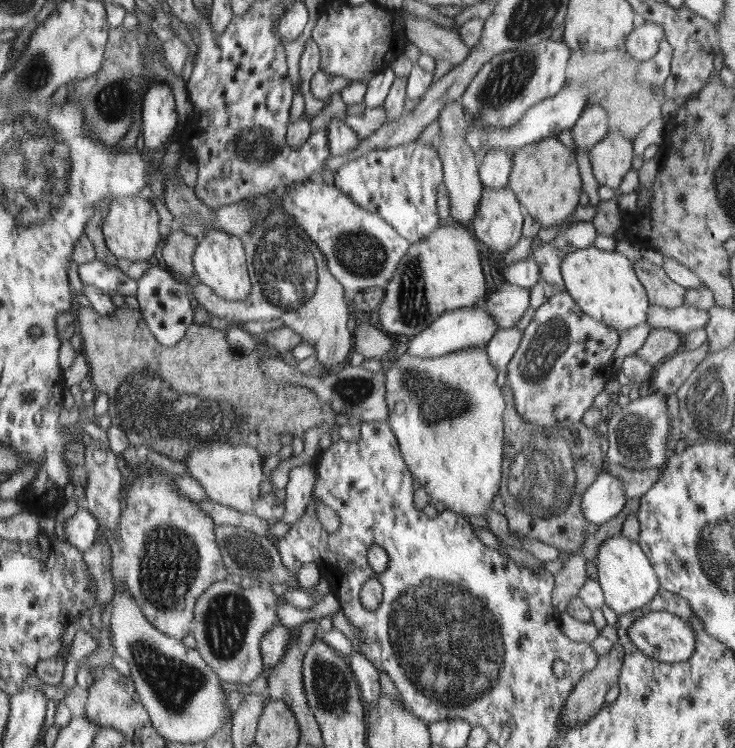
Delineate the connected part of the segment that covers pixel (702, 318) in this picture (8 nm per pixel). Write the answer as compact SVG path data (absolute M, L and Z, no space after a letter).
M650 304L648 309L648 326L651 329L668 329L676 333L687 333L698 328L706 328L710 319L708 310L698 309L684 304L676 307L664 307Z

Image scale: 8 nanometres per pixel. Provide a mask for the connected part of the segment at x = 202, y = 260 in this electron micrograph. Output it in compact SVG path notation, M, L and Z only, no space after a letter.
M222 231L200 234L200 241L194 249L192 262L200 283L208 285L219 297L229 301L239 301L246 299L250 294L250 278L246 270L246 256L244 256L240 237Z

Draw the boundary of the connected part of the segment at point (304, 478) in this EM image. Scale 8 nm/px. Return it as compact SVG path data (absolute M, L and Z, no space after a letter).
M304 463L289 472L289 482L286 488L286 512L280 518L286 524L293 525L304 515L306 505L310 503L311 491L315 482L316 472L309 463Z

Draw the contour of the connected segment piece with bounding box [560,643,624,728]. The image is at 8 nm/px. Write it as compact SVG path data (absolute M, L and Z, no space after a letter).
M620 643L612 644L608 654L600 655L596 668L584 675L574 692L564 701L563 712L560 713L560 726L572 728L576 724L584 724L590 718L599 715L600 706L604 704L604 696L610 684L618 682L620 666L624 658L624 647Z

